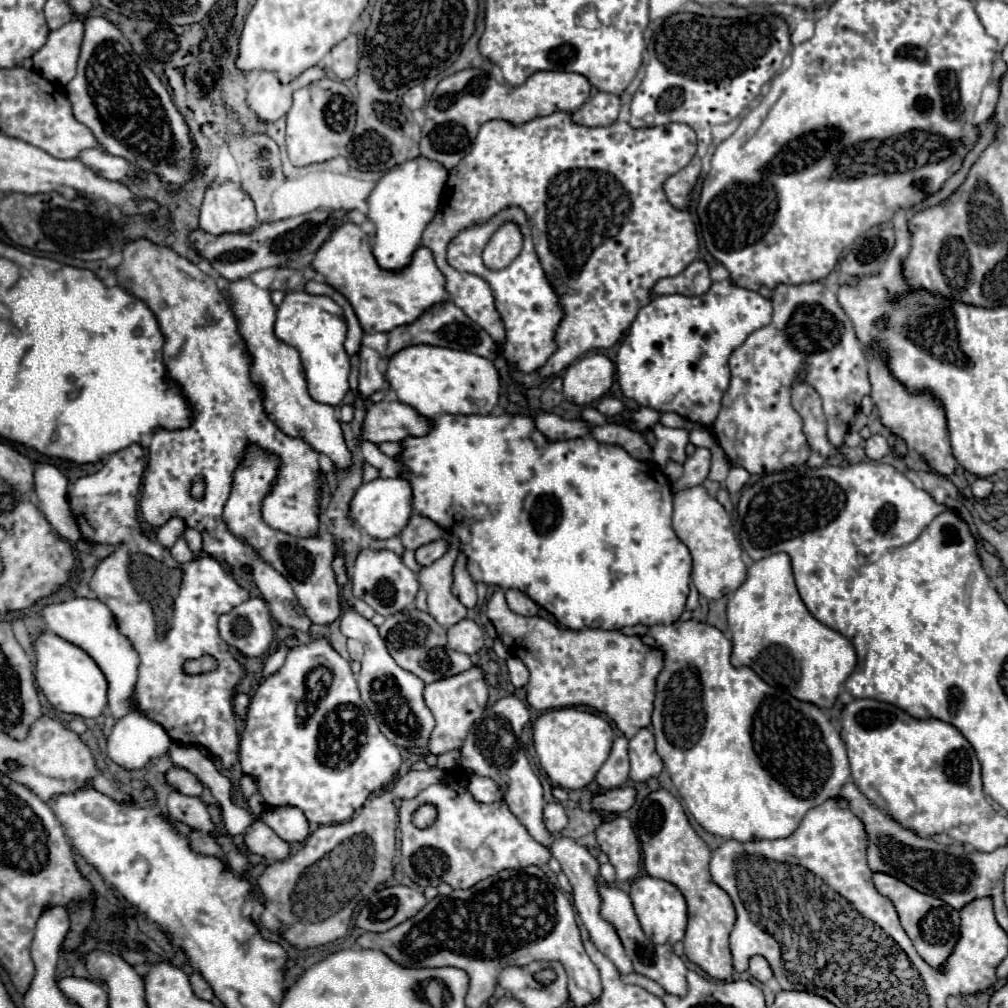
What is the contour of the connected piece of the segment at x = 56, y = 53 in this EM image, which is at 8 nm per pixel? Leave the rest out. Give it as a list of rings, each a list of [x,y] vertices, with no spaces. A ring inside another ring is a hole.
[[[73,18],[63,28],[49,32],[47,44],[35,52],[35,70],[53,84],[65,86],[77,68],[77,58],[83,40],[83,22]]]

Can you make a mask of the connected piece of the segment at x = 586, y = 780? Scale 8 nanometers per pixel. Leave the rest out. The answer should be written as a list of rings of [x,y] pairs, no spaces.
[[[577,708],[549,710],[533,726],[533,744],[540,768],[551,782],[565,790],[579,790],[595,780],[595,774],[607,760],[613,744],[613,728],[597,714]]]

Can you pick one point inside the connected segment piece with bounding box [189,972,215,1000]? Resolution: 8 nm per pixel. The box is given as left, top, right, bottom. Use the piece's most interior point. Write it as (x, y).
(200, 987)

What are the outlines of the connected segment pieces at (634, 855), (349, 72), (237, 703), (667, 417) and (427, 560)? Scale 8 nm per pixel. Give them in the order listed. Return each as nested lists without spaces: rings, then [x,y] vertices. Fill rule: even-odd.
[[[617,816],[611,822],[601,822],[595,836],[597,846],[609,856],[609,862],[617,872],[617,882],[633,880],[639,872],[641,848],[631,822],[623,816]]]
[[[349,34],[343,42],[339,42],[331,50],[331,70],[339,80],[349,80],[357,76],[357,64],[359,64],[357,36]]]
[[[239,694],[233,700],[233,710],[241,720],[247,720],[247,704],[249,704],[249,696],[247,694]]]
[[[661,414],[659,422],[669,428],[683,428],[685,426],[685,418],[681,418],[679,414]]]
[[[441,538],[441,540],[435,540],[431,544],[425,544],[421,548],[415,550],[415,560],[419,566],[427,566],[427,564],[433,564],[437,558],[441,558],[443,554],[447,552],[447,540]]]

